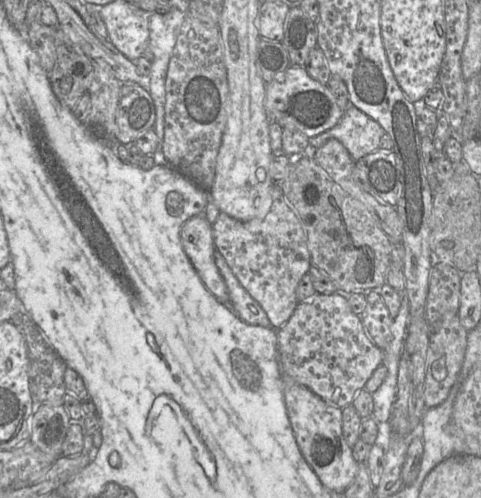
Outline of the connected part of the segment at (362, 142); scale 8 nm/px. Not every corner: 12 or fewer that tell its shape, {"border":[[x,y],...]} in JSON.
{"border":[[351,104],[311,149],[336,139],[357,161],[380,149],[385,130]]}

